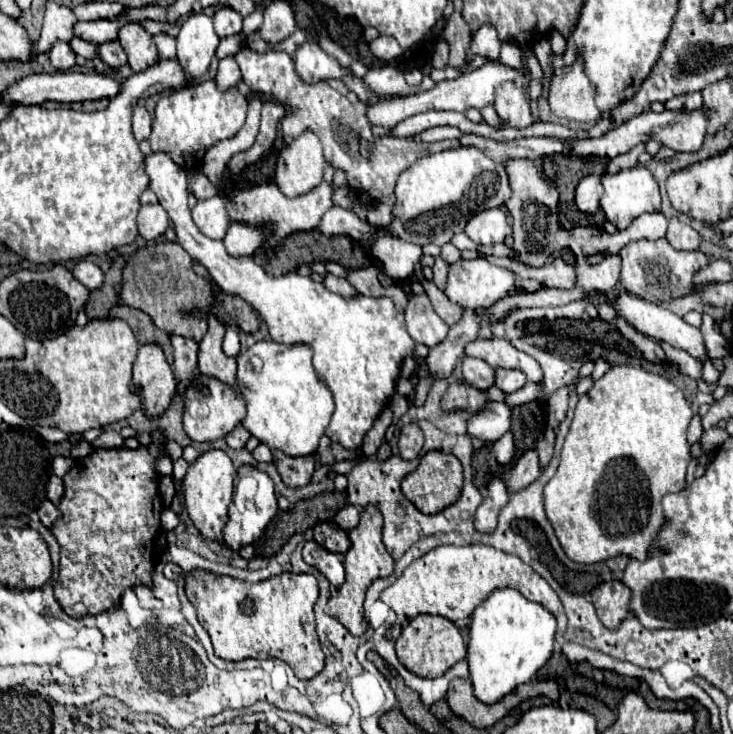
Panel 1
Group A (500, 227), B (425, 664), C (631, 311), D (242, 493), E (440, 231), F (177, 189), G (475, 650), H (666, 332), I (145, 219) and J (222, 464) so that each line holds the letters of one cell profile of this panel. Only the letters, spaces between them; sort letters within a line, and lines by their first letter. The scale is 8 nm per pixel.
A
B
C H
D
E
F
G
I
J

